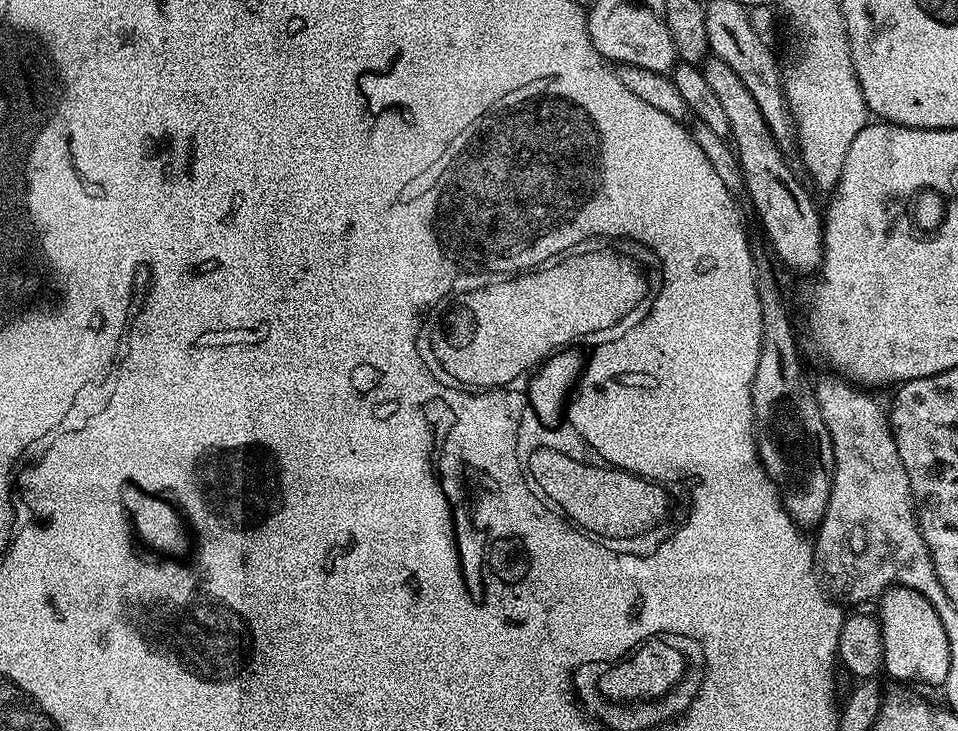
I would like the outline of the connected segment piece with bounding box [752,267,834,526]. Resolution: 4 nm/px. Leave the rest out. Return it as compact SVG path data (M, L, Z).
M759 269L758 287L762 302L764 345L758 358L758 370L752 379L752 414L758 433L760 463L777 488L782 490L785 505L805 525L816 526L824 519L832 489L834 454L830 434L822 422L813 389L804 381L804 372L796 357L792 324L770 269Z

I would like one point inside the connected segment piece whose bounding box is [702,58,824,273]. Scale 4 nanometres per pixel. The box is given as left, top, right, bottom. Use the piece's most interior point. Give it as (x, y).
(793, 224)

